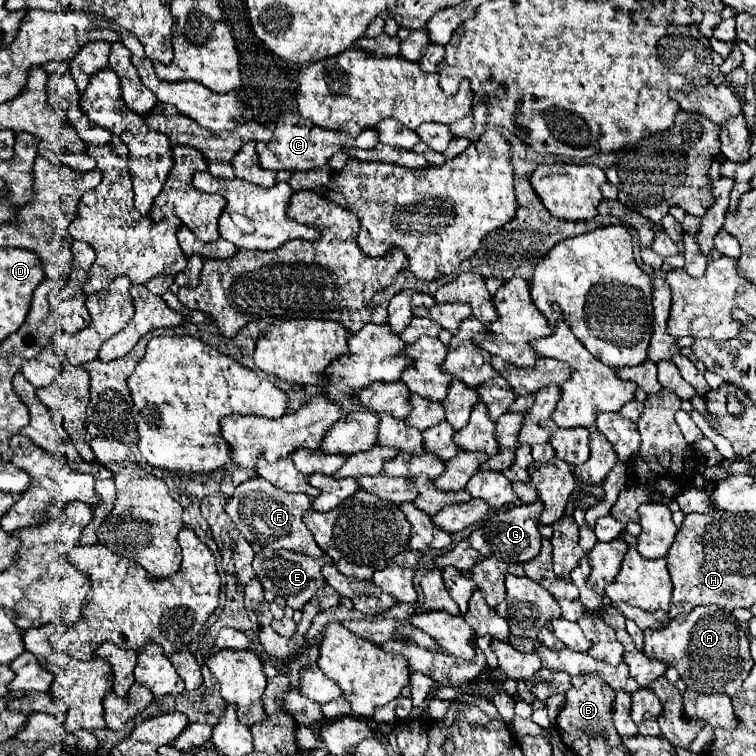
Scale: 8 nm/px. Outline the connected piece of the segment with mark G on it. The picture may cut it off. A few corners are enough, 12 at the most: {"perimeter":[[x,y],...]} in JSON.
{"perimeter":[[540,501],[500,509],[468,537],[482,557],[526,563],[542,547]]}

